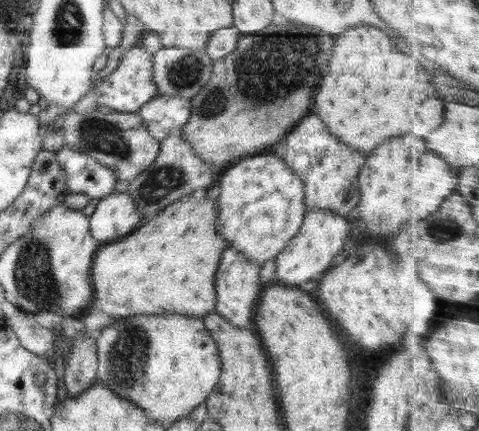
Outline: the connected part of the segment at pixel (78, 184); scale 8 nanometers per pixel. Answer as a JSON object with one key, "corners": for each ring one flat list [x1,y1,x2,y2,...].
{"corners":[[69,146,56,152,57,162,65,172,67,188,71,194,85,194,90,199,105,198,114,192,117,174,95,158]]}

